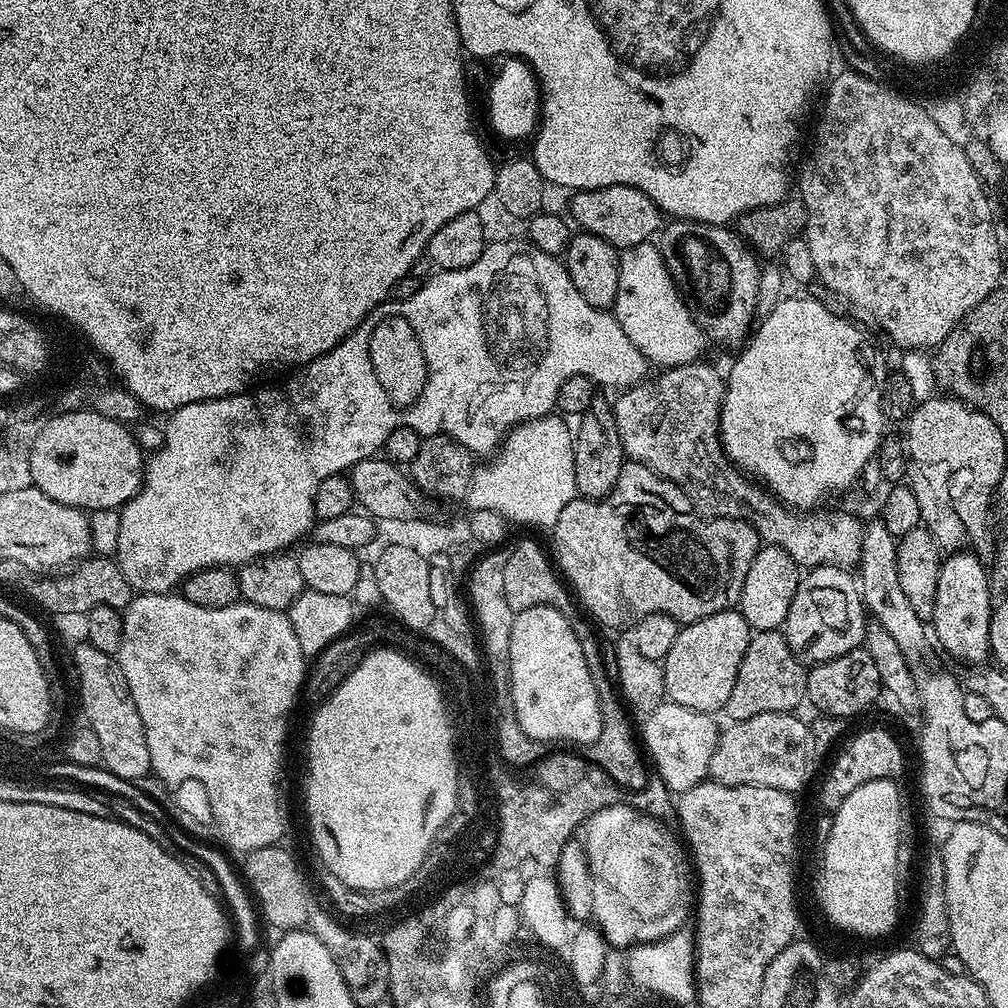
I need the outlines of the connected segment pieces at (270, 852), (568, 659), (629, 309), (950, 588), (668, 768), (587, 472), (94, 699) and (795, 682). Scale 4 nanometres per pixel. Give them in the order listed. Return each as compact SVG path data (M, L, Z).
M284 846L254 850L247 853L243 860L243 879L258 905L259 915L264 915L265 922L272 928L280 928L279 930L303 929L308 920L308 884L300 873L299 862Z
M549 604L530 606L530 610L516 613L516 621L510 634L508 678L510 693L512 692L512 715L516 717L518 726L528 735L529 741L565 740L568 743L565 745L568 746L587 746L600 737L600 703L594 690L594 682L590 678L590 670L586 666L586 658L582 654L582 646L578 638L574 638L571 620L567 620Z
M649 242L625 249L620 255L618 294L613 315L626 331L630 342L653 365L676 367L697 361L704 343L703 332L691 307L680 296L659 252Z
M952 554L941 563L940 577L938 578L938 598L934 602L934 614L932 615L931 627L936 627L936 636L944 648L949 648L956 656L961 656L968 666L980 666L989 659L990 649L988 639L990 638L990 626L992 625L992 609L994 599L992 592L988 589L988 572L985 561L979 560L975 554Z
M665 702L658 706L658 710L647 713L645 720L648 721L644 724L643 747L650 760L652 755L655 775L665 783L669 792L679 794L703 782L708 776L710 758L718 739L718 727L712 721L715 719L709 713Z
M603 398L593 400L587 412L579 417L580 432L578 428L574 436L572 450L576 463L574 466L574 482L576 483L577 493L585 500L600 500L602 497L608 496L624 472L626 457L622 438L618 434L616 417L617 413L614 411L613 405L611 408Z
M87 642L77 645L71 654L71 667L80 667L84 676L84 708L90 709L95 724L94 734L102 746L103 767L113 776L137 782L152 772L150 746L146 746L146 730L142 730L142 718L138 718L138 706L134 706L119 659Z
M753 631L748 638L746 654L738 666L738 678L734 678L734 690L723 711L729 721L754 718L757 714L774 714L775 712L795 713L800 703L805 703L808 691L808 673L805 665L790 650L783 631Z

